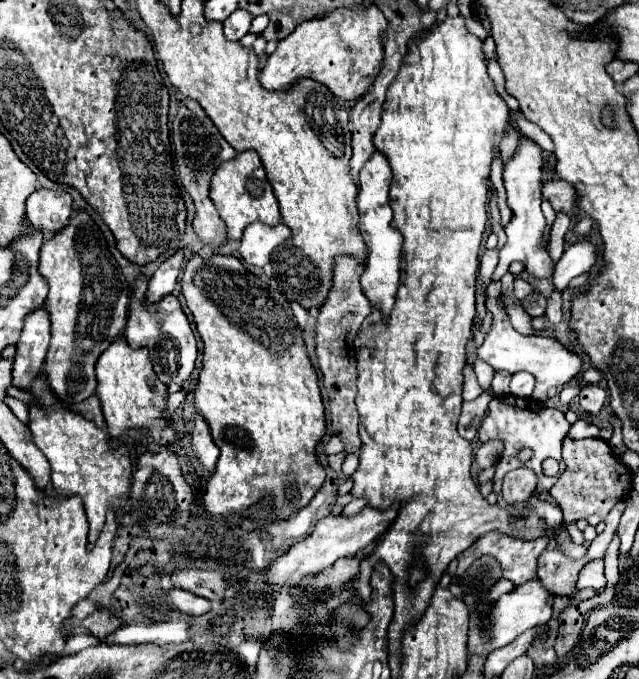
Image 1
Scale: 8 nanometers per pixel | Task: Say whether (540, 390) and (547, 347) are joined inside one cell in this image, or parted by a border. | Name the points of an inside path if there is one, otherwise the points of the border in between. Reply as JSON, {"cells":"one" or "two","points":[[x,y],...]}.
{"cells":"one","points":[[542,388]]}

